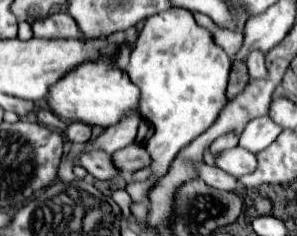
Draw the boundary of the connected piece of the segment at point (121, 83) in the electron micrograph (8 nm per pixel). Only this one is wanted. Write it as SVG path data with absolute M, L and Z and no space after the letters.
M89 60L69 70L49 88L47 104L55 116L109 128L111 124L119 122L119 118L123 118L127 110L139 108L139 88L131 84L125 70L121 70L117 64L109 64L103 60Z

